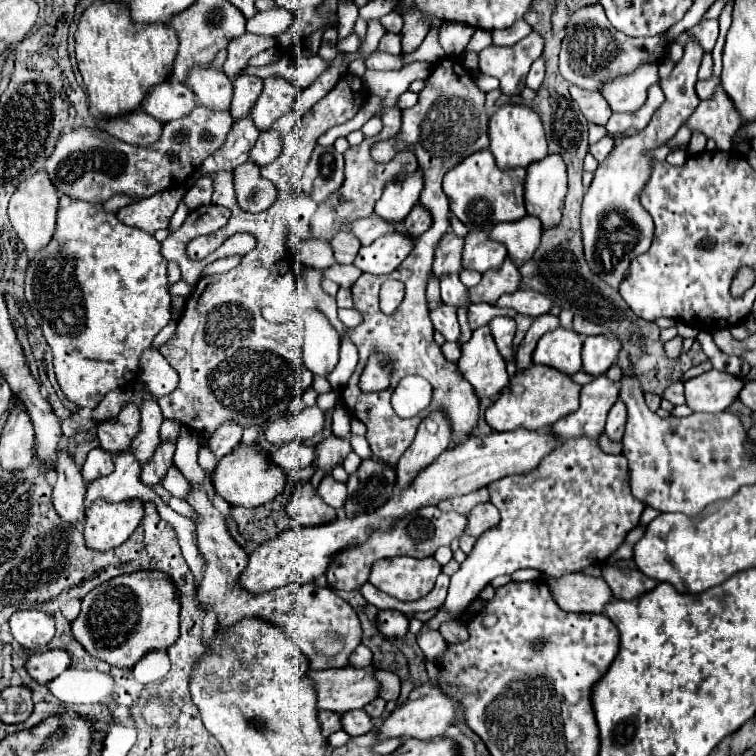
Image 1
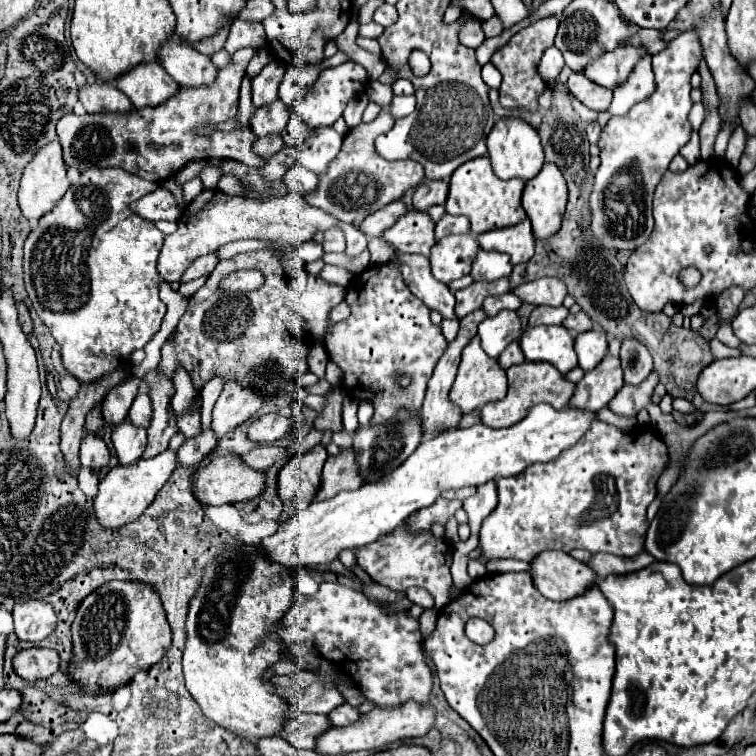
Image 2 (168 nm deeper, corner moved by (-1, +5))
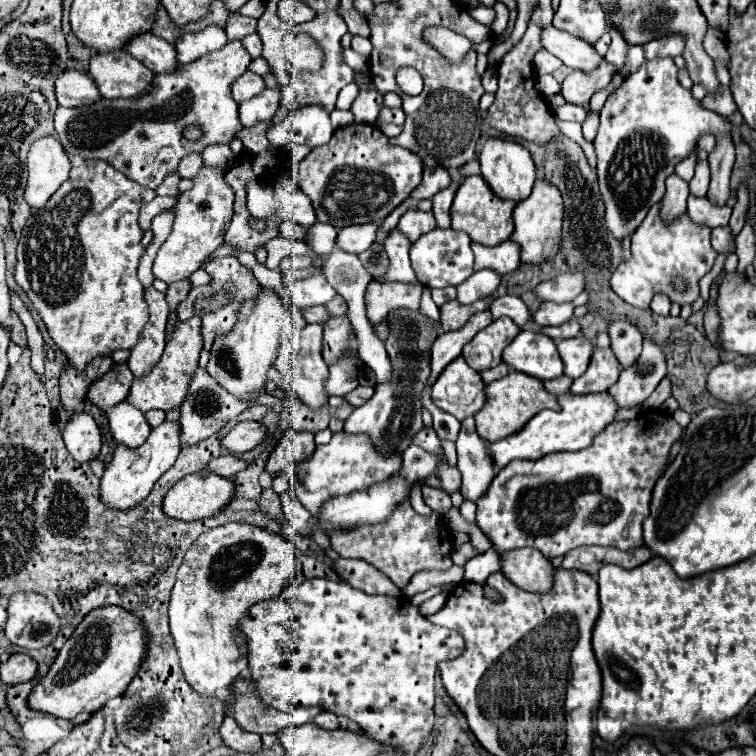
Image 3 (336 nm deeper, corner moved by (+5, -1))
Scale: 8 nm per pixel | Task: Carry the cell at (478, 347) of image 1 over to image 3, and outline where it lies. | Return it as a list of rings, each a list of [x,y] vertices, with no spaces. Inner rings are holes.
[[[463,356],[455,358],[431,388],[431,400],[441,410],[453,414],[457,420],[465,420],[479,412],[485,402],[485,382],[477,370],[473,370]]]

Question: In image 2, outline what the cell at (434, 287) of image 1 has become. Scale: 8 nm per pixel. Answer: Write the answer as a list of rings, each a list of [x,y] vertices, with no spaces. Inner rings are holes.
[[[411,208],[381,238],[385,238],[393,246],[394,252],[417,252],[429,256],[429,250],[435,244],[433,230],[435,222],[429,218],[429,214],[419,214],[417,210]]]

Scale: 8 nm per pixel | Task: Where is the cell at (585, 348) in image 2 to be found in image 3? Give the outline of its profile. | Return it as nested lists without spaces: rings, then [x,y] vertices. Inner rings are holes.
[[[583,336],[577,338],[569,338],[569,340],[561,340],[557,344],[561,360],[565,364],[565,374],[569,374],[573,380],[579,378],[581,374],[585,374],[589,362],[591,362],[591,354],[595,350],[593,342],[589,342]]]

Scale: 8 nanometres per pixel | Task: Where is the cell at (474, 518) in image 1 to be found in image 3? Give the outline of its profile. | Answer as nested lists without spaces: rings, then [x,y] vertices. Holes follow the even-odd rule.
[[[465,418],[457,436],[457,468],[463,474],[461,494],[465,500],[477,502],[489,488],[495,472],[485,456],[485,440],[475,430],[475,420]]]

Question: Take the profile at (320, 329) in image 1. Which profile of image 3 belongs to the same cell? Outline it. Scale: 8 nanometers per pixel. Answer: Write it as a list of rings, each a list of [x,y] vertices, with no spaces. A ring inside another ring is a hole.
[[[323,274],[311,276],[305,280],[297,280],[291,286],[291,304],[297,308],[311,308],[311,306],[321,306],[327,304],[335,298],[335,290],[331,284],[325,280]]]

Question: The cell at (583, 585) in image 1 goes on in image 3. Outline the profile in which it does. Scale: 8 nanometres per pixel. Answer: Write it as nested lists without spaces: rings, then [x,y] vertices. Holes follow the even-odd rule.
[[[519,548],[501,556],[501,572],[527,592],[549,592],[553,588],[555,566],[535,548]]]

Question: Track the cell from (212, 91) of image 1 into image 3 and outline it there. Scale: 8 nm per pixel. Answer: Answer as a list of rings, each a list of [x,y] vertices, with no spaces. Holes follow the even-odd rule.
[[[151,32],[149,36],[141,36],[141,40],[133,40],[133,44],[129,44],[127,50],[155,74],[175,72],[179,66],[175,46],[153,36]]]

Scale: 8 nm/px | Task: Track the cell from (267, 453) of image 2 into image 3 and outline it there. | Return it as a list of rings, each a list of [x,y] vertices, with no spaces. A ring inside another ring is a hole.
[[[227,454],[227,456],[219,456],[217,460],[211,460],[209,462],[209,472],[215,472],[219,476],[225,476],[225,478],[233,478],[237,472],[241,472],[243,468],[247,468],[251,462],[247,460],[241,460],[233,454]]]

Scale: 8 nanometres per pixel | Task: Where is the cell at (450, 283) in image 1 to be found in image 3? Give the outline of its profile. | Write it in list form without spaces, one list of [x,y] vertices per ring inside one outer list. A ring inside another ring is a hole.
[[[435,228],[421,236],[411,246],[411,266],[419,278],[421,284],[427,288],[447,288],[457,286],[465,278],[473,274],[473,252],[471,252],[471,238],[465,232],[457,230],[441,230]]]

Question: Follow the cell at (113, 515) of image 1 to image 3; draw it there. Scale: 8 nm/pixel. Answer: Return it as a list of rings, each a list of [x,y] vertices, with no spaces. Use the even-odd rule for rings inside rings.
[[[167,422],[161,424],[159,428],[151,430],[149,440],[145,440],[145,444],[141,448],[129,450],[129,448],[117,448],[113,454],[113,460],[109,462],[109,466],[105,468],[105,474],[101,478],[101,486],[99,486],[99,498],[107,508],[113,510],[131,510],[135,508],[141,500],[145,500],[155,482],[161,478],[161,474],[165,474],[165,470],[169,470],[177,456],[179,456],[181,444],[179,444],[179,424]]]

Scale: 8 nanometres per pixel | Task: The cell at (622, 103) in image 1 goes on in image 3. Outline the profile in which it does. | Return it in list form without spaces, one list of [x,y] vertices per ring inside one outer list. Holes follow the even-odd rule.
[[[549,26],[549,30],[545,30],[541,38],[543,38],[543,48],[555,54],[565,66],[573,70],[581,70],[589,74],[595,68],[599,68],[599,64],[605,60],[591,44],[583,40],[575,40],[575,36],[555,30],[553,26]]]

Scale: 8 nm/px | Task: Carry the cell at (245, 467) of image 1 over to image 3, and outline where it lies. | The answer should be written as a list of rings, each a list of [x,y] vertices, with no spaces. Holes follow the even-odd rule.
[[[201,470],[201,472],[193,472],[185,478],[181,478],[165,496],[163,500],[163,510],[167,516],[177,518],[177,520],[201,520],[201,518],[209,518],[215,516],[219,510],[223,510],[235,496],[235,480],[231,478],[223,478],[219,474]]]

